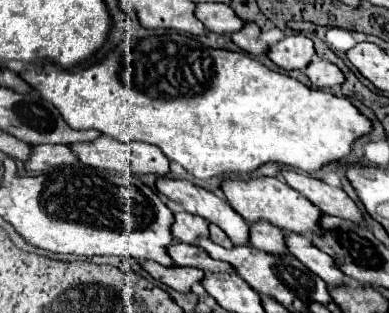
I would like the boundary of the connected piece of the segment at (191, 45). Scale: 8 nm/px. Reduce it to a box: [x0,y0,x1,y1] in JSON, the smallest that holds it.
[21,32,373,180]

